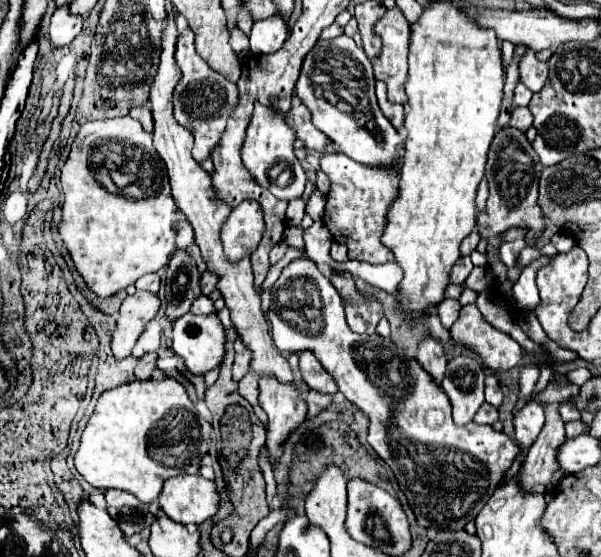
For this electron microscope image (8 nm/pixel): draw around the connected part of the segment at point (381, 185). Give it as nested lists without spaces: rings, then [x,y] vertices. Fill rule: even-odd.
[[[322,153],[320,169],[330,177],[324,223],[330,227],[334,241],[348,247],[350,259],[368,261],[372,265],[390,261],[392,255],[386,247],[382,247],[380,235],[386,227],[388,205],[392,203],[398,191],[398,165],[386,171],[386,167],[362,167],[362,163],[354,163],[342,153]]]

